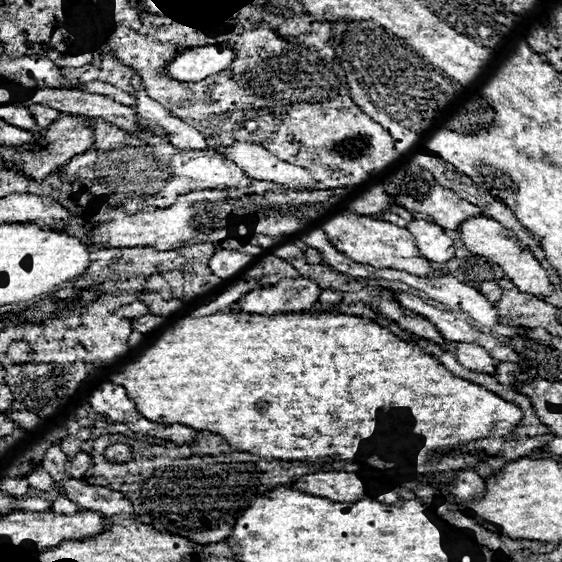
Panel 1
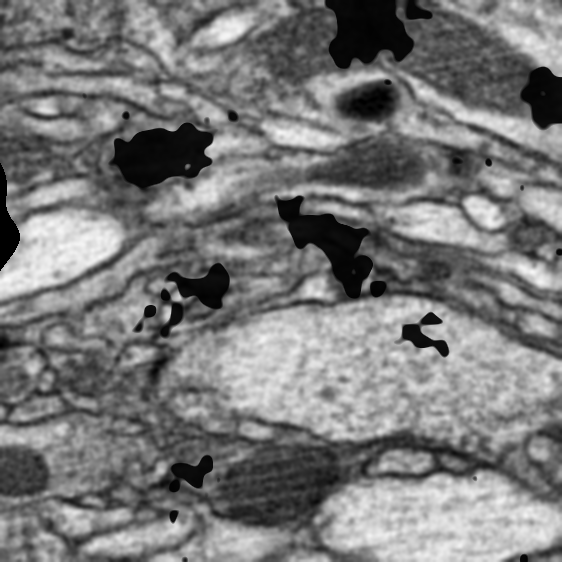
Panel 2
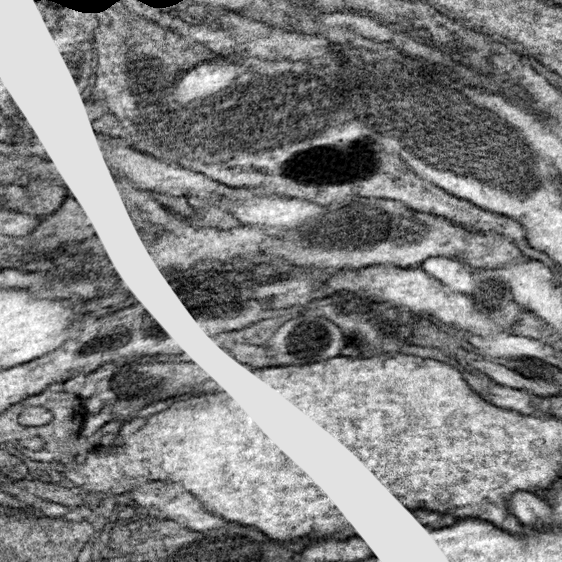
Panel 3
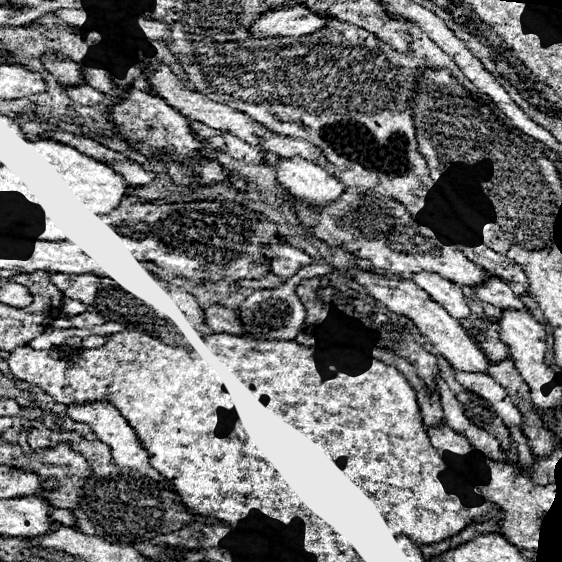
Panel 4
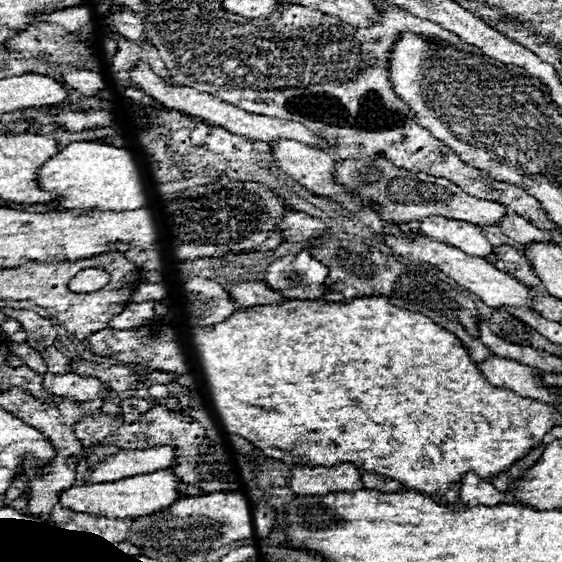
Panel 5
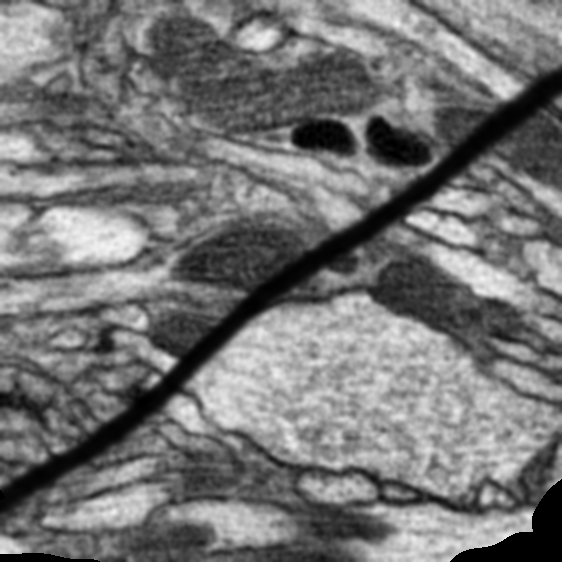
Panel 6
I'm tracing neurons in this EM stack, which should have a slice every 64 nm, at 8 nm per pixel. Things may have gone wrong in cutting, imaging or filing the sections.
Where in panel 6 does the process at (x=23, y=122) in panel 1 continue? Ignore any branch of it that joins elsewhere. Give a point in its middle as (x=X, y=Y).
(x=67, y=151)

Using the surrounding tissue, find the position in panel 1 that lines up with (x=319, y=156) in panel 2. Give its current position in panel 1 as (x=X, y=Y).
(x=294, y=194)

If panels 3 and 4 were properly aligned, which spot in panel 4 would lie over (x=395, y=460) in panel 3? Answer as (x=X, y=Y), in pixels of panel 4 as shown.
(x=277, y=486)

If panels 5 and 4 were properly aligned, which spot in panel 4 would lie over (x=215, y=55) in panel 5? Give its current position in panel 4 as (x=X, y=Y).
(x=250, y=74)

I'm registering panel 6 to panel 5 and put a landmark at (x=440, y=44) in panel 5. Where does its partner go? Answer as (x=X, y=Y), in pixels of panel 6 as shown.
(x=442, y=75)

